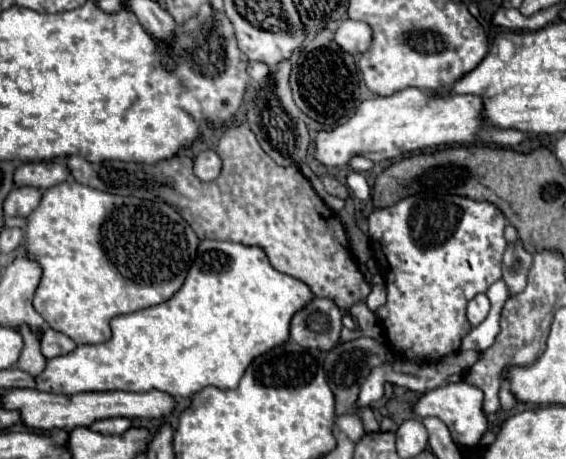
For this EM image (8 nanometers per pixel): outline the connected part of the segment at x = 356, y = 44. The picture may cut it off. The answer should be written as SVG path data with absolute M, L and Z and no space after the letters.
M347 18L335 30L335 42L343 52L361 54L371 44L371 28L365 22L355 22Z

